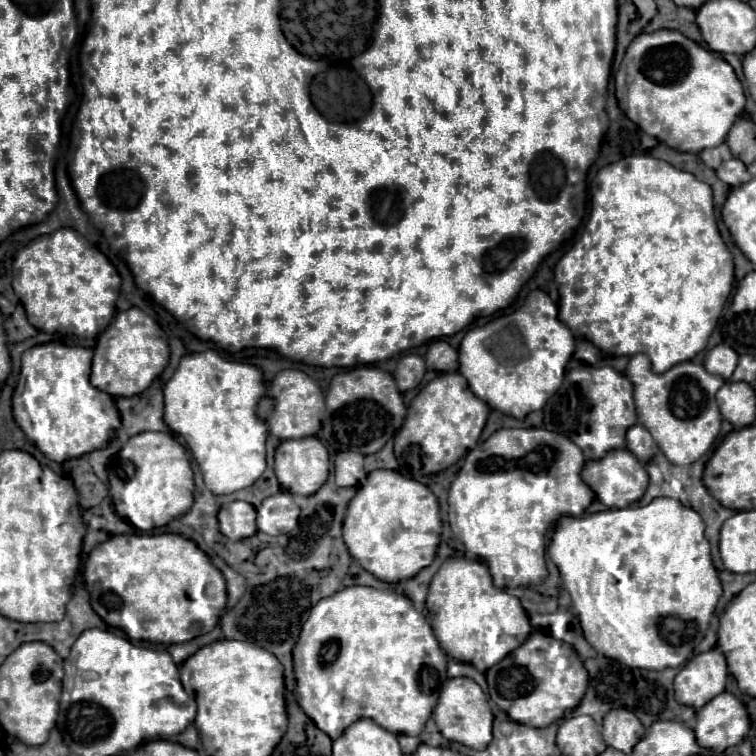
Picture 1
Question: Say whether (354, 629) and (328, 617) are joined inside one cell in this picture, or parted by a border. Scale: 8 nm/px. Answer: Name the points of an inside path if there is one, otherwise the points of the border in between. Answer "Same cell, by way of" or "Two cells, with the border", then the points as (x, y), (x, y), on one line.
Same cell, by way of (329, 616)

